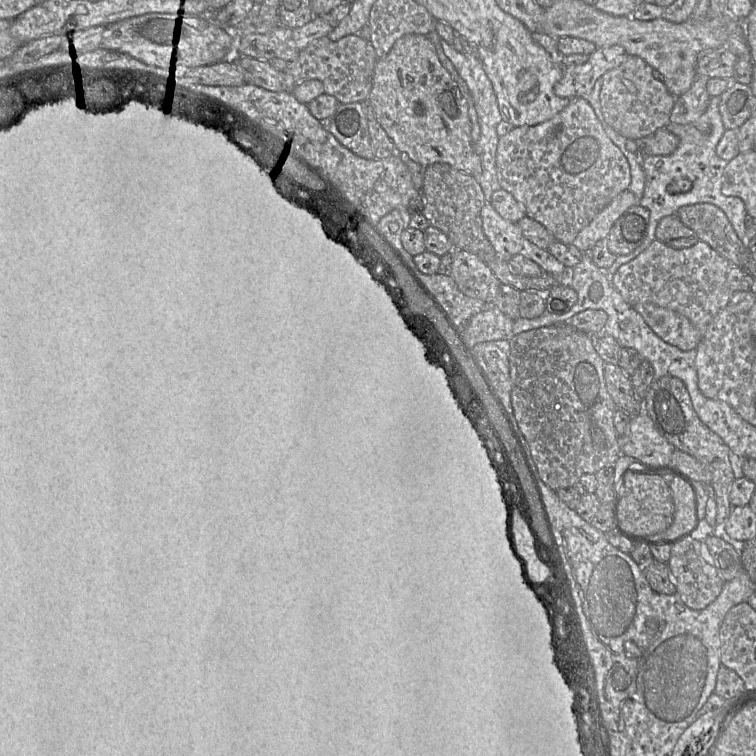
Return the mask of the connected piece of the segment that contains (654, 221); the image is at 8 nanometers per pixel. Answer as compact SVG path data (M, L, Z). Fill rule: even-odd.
M720 96L710 98L706 110L711 125L709 133L702 133L692 124L669 123L665 128L675 134L680 140L677 149L667 156L639 154L641 156L641 166L646 175L644 195L639 203L642 207L647 208L650 213L647 235L643 243L633 252L616 257L614 263L607 269L611 280L620 266L635 259L656 239L656 228L660 220L666 216L676 215L677 211L683 206L710 203L719 207L726 214L739 239L744 241L746 233L744 221L747 215L745 204L740 198L725 196L721 192L723 172L727 161L720 158L716 153L717 144L725 131L719 105ZM684 179L688 179L691 182L691 187L690 185L686 186ZM673 183L675 184L671 187ZM680 187L684 190L674 192L674 190L680 189Z

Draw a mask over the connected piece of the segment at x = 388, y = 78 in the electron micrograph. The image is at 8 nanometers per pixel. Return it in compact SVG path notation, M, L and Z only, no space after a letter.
M408 34L398 39L389 53L377 60L373 86L368 101L377 120L393 141L396 152L421 166L448 164L466 174L479 175L482 164L471 137L471 121L466 99L449 71L442 66L434 45L427 35Z

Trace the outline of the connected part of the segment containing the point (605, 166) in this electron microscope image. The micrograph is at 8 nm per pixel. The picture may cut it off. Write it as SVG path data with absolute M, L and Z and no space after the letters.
M584 98L572 99L568 106L553 118L534 126L513 127L507 134L499 137L496 154L497 178L502 189L511 193L523 205L526 216L541 223L555 239L565 244L573 244L578 233L586 227L617 195L628 190L631 183L631 172L627 158L609 139L590 103Z

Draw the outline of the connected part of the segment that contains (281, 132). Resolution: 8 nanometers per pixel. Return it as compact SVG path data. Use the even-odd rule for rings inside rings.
M244 83L239 86L210 86L196 84L193 85L193 92L202 93L211 98L220 100L238 113L248 116L252 121L258 123L286 142L291 151L293 151L302 162L317 170L319 175L321 175L320 170L317 168L319 167L319 151L326 143L329 131L322 121L313 116L308 106L298 101L291 92L269 91L249 83Z

